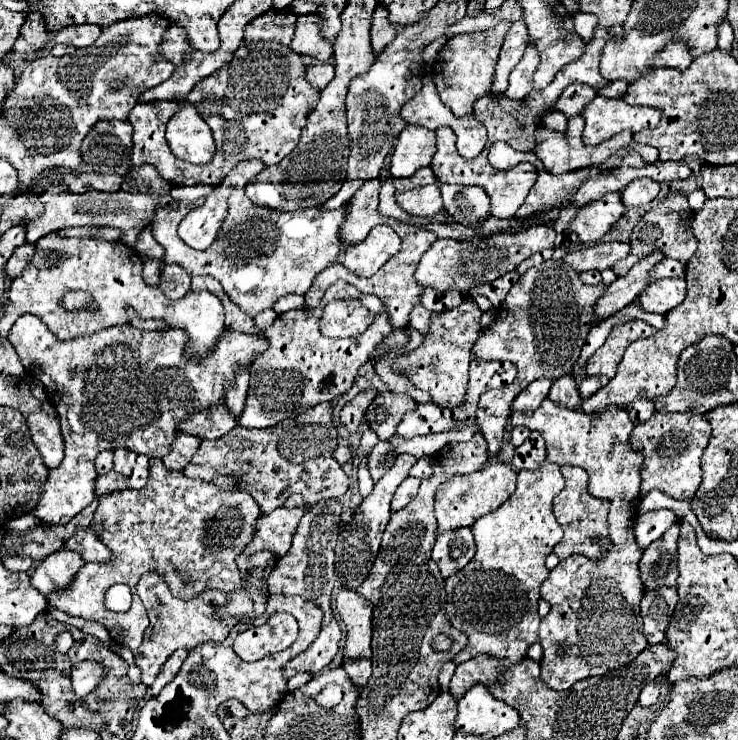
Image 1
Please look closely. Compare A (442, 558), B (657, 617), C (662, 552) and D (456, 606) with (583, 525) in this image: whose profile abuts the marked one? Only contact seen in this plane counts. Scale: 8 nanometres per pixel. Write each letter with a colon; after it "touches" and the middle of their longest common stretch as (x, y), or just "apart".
A: apart
B: apart
C: apart
D: touches (554, 513)

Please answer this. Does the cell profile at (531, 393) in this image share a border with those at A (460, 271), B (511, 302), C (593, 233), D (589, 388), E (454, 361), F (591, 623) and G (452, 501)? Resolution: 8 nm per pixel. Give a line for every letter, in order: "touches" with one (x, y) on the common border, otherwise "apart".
A: apart
B: touches (525, 388)
C: apart
D: apart
E: apart
F: touches (530, 410)
G: apart

